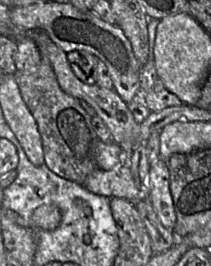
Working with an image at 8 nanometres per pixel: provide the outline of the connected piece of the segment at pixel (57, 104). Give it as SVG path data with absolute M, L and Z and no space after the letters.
M47 59L39 67L16 71L21 96L35 118L41 135L44 165L58 176L82 184L96 170L110 170L125 164L125 150L114 140L102 141L96 134L95 112L85 102L65 93Z

